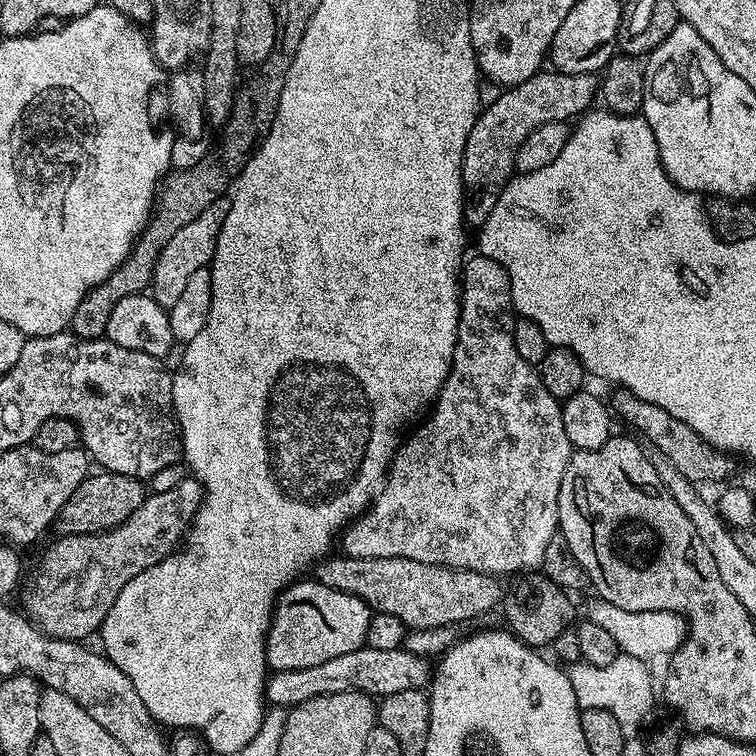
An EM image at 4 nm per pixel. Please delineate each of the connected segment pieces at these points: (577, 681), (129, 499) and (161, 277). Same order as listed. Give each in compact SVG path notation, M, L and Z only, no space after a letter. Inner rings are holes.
M621 654L610 666L590 666L586 663L571 665L567 669L570 686L574 686L574 698L581 709L608 710L618 718L625 741L632 739L645 727L644 719L652 708L652 672L647 663L633 656Z
M103 470L90 474L80 485L78 490L62 506L58 517L59 531L66 536L94 536L102 532L109 532L120 524L125 524L142 506L146 495L146 484L143 480L135 480L133 476L123 476L117 472Z
M221 198L210 202L194 222L182 226L170 242L166 242L166 250L158 256L158 266L154 266L154 274L150 285L150 295L164 309L174 306L178 302L182 290L186 287L186 281L193 276L197 270L208 268L214 258L214 250L218 246L218 234L222 234L222 222L226 222L226 214L230 210L230 199Z

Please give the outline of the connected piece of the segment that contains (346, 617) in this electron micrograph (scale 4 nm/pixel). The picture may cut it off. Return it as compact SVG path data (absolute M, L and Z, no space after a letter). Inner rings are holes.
M304 578L289 585L276 600L272 624L268 628L269 669L285 672L291 668L322 666L322 662L330 662L330 658L338 658L338 654L350 654L350 650L365 647L373 615L373 609L362 598L342 590L330 590L330 586L322 586L315 578Z

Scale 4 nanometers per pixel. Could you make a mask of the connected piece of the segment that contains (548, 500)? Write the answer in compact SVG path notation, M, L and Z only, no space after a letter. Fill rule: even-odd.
M479 254L473 255L472 260L469 259L462 269L462 287L460 290L460 321L458 322L458 334L456 335L456 349L452 355L452 365L448 371L446 382L442 386L440 395L437 396L435 404L432 405L430 411L427 413L424 425L413 434L412 437L405 439L400 447L396 449L395 456L392 457L392 464L388 467L388 474L383 484L380 486L380 491L376 493L376 497L372 499L371 504L344 529L342 533L342 544L344 540L344 548L342 548L343 555L353 556L354 558L410 558L418 562L426 562L427 564L442 564L446 568L465 568L471 572L482 572L485 576L494 576L497 578L504 578L507 572L516 572L515 574L524 574L529 570L539 569L542 562L542 554L546 554L546 546L550 542L550 538L558 535L560 527L560 515L558 514L558 494L562 486L562 478L566 474L566 466L572 461L573 446L570 438L566 438L566 430L562 427L562 404L561 401L554 398L554 394L550 394L550 390L546 390L546 386L542 386L542 378L539 371L533 365L526 362L526 358L522 358L522 354L518 354L518 350L514 350L514 334L512 333L512 326L514 323L514 309L512 306L512 291L510 290L510 278L508 272L498 262L494 262L490 258L481 256Z

